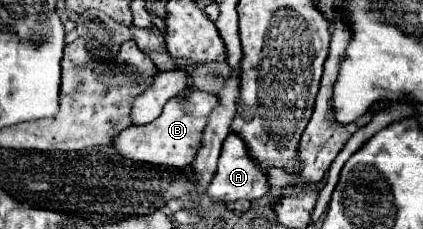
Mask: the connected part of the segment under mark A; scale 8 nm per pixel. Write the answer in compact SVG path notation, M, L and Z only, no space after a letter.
M231 132L223 142L223 148L219 154L219 166L217 166L217 172L209 184L209 196L215 202L231 202L231 200L241 200L241 198L243 200L257 200L257 198L265 196L267 190L269 190L269 184L267 184L265 172L259 168L255 158L251 158L243 138Z

